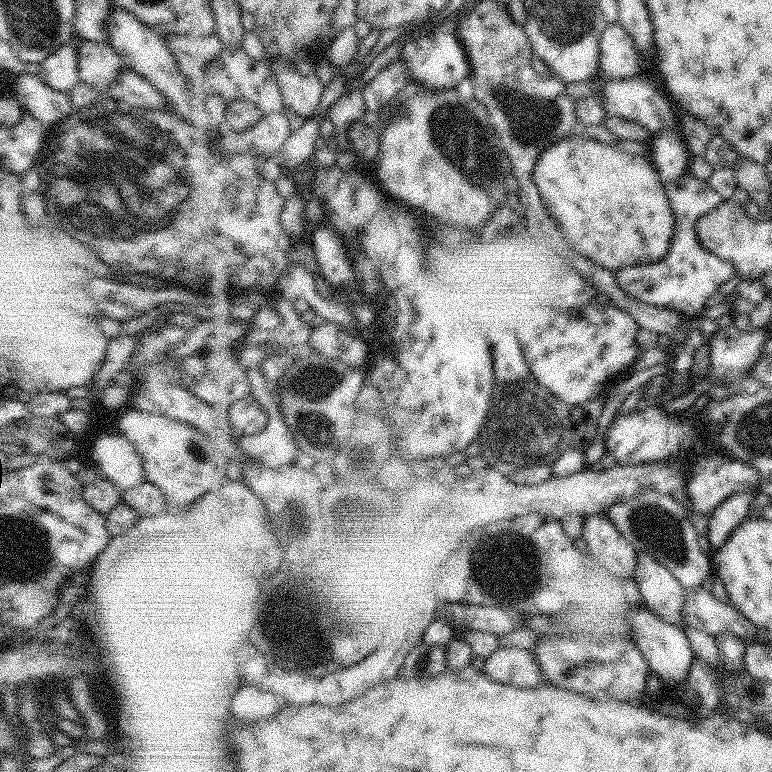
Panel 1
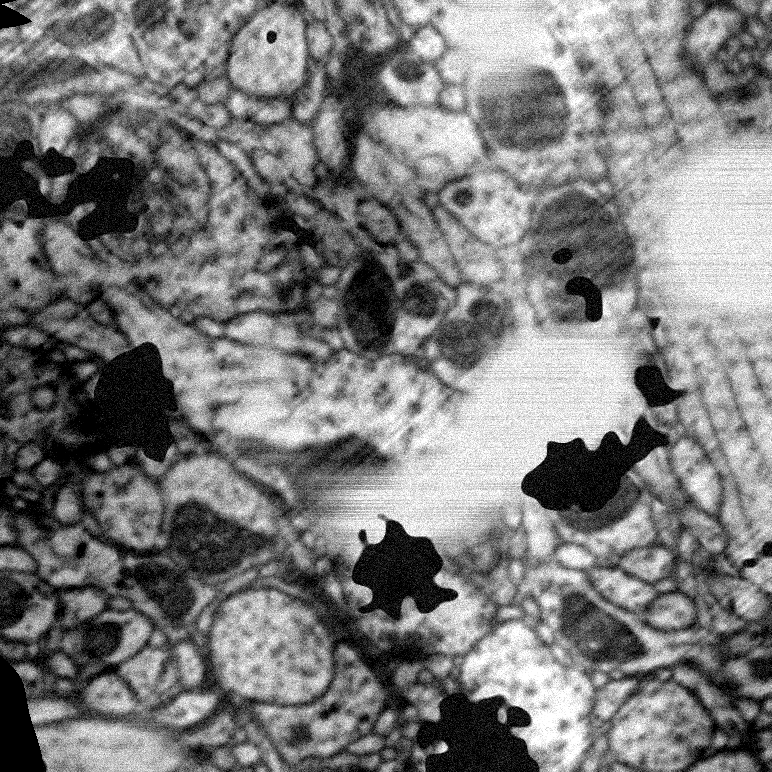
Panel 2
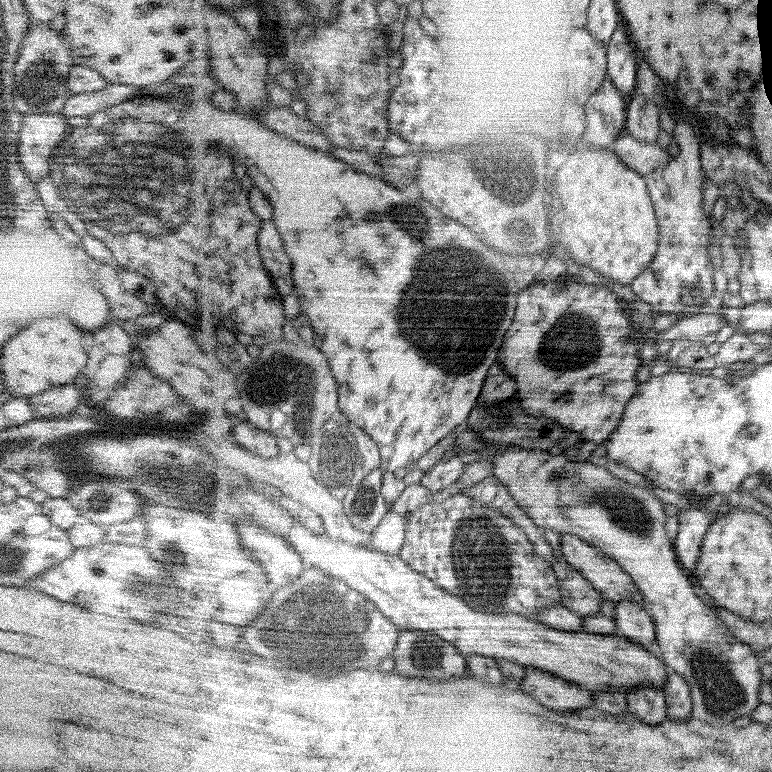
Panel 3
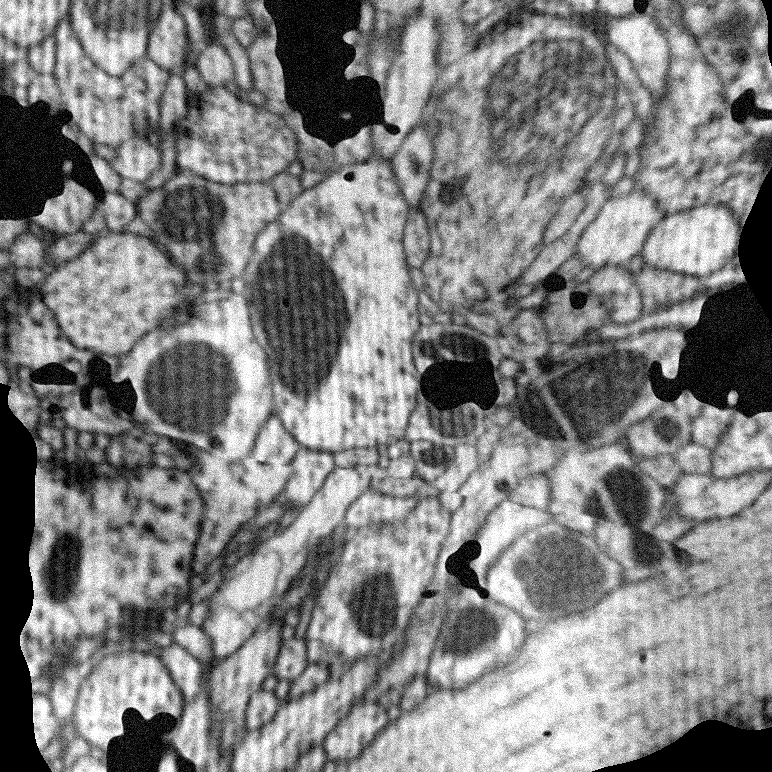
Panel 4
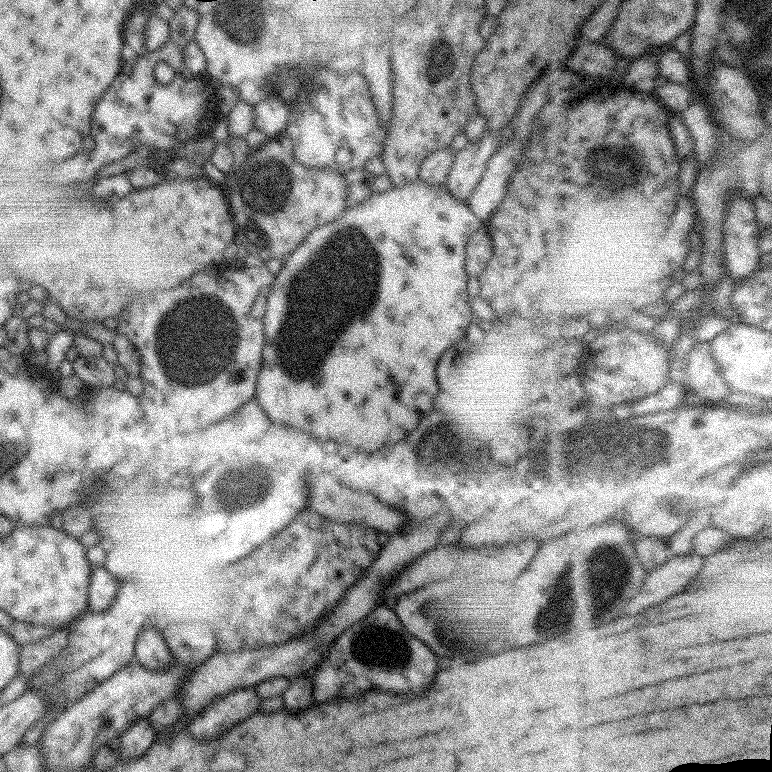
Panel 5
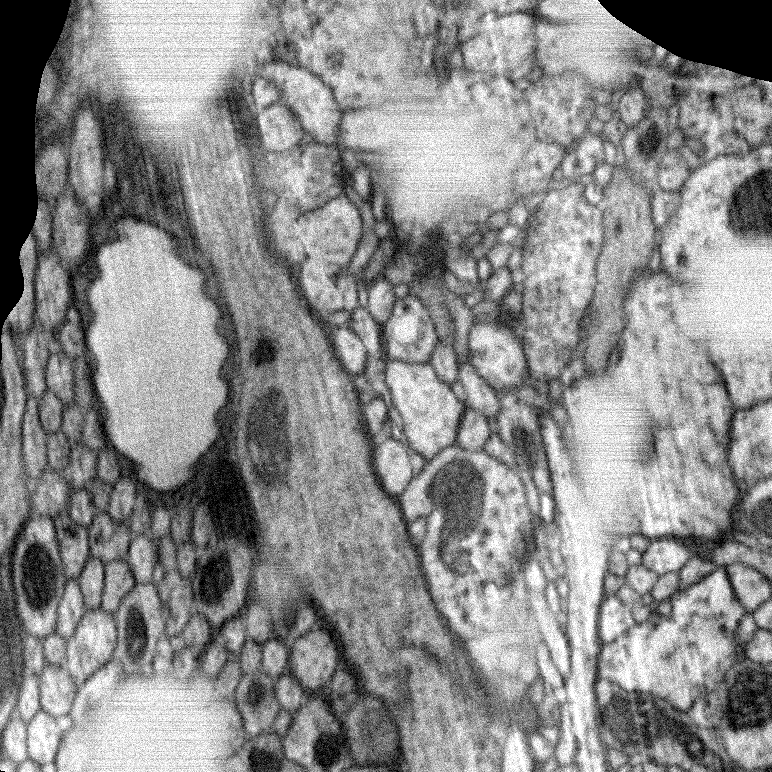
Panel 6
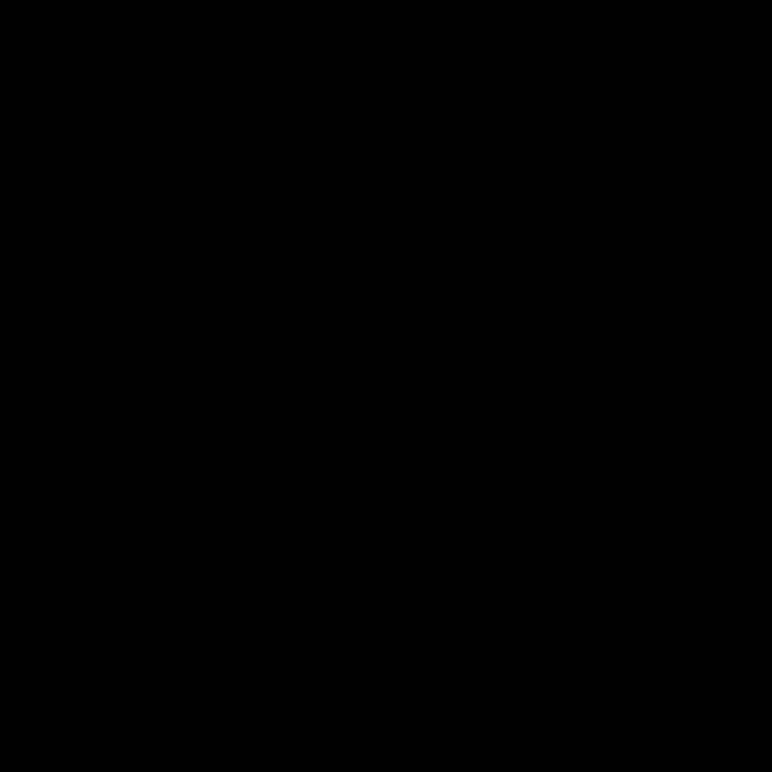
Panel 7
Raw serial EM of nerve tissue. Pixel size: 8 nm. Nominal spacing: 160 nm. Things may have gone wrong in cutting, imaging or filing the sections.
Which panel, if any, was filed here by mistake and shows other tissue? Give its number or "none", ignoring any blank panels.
6

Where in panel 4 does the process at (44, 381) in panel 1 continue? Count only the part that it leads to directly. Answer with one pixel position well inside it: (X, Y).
(706, 238)

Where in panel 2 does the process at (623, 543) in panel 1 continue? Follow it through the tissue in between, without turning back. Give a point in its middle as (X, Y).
(616, 584)

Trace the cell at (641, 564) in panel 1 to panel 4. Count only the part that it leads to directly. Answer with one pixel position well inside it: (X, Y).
(262, 707)

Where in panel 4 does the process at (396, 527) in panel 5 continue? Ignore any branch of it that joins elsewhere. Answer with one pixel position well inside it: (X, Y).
(370, 507)

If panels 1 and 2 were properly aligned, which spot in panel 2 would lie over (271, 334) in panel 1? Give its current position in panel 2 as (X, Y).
(322, 275)

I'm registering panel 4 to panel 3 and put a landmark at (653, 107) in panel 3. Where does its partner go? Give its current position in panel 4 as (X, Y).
(0, 233)

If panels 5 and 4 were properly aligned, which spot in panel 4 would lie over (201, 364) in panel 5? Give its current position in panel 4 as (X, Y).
(213, 406)

